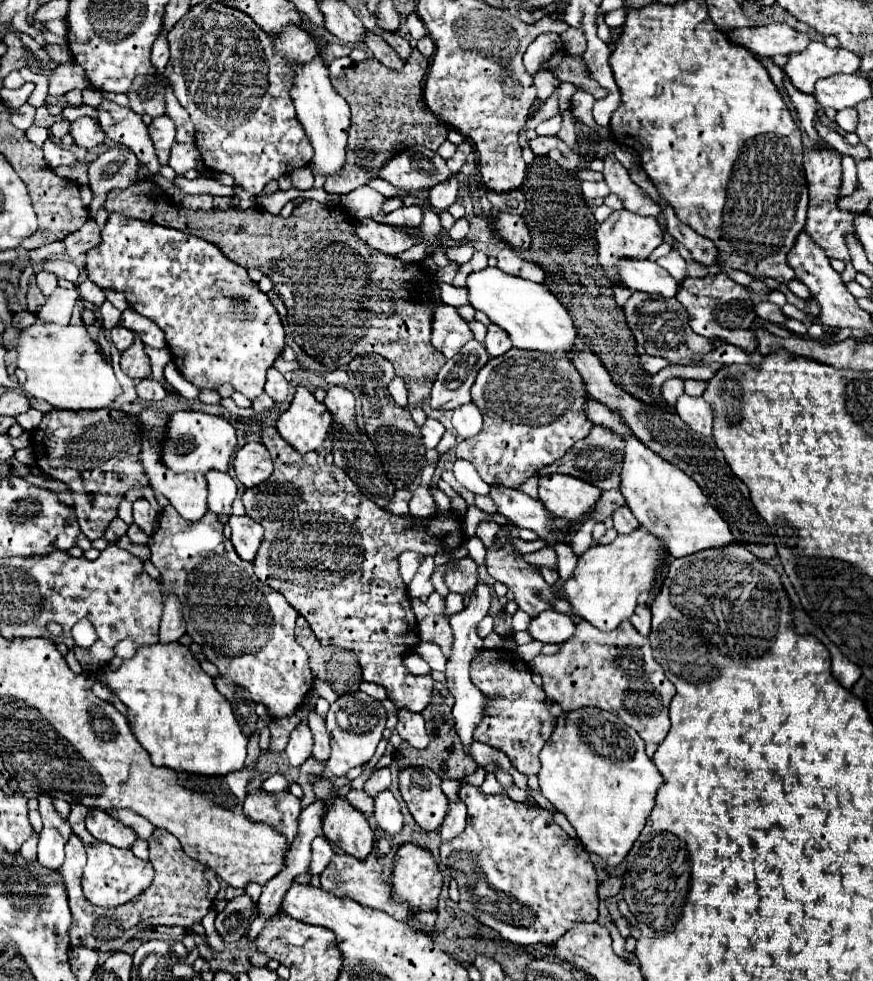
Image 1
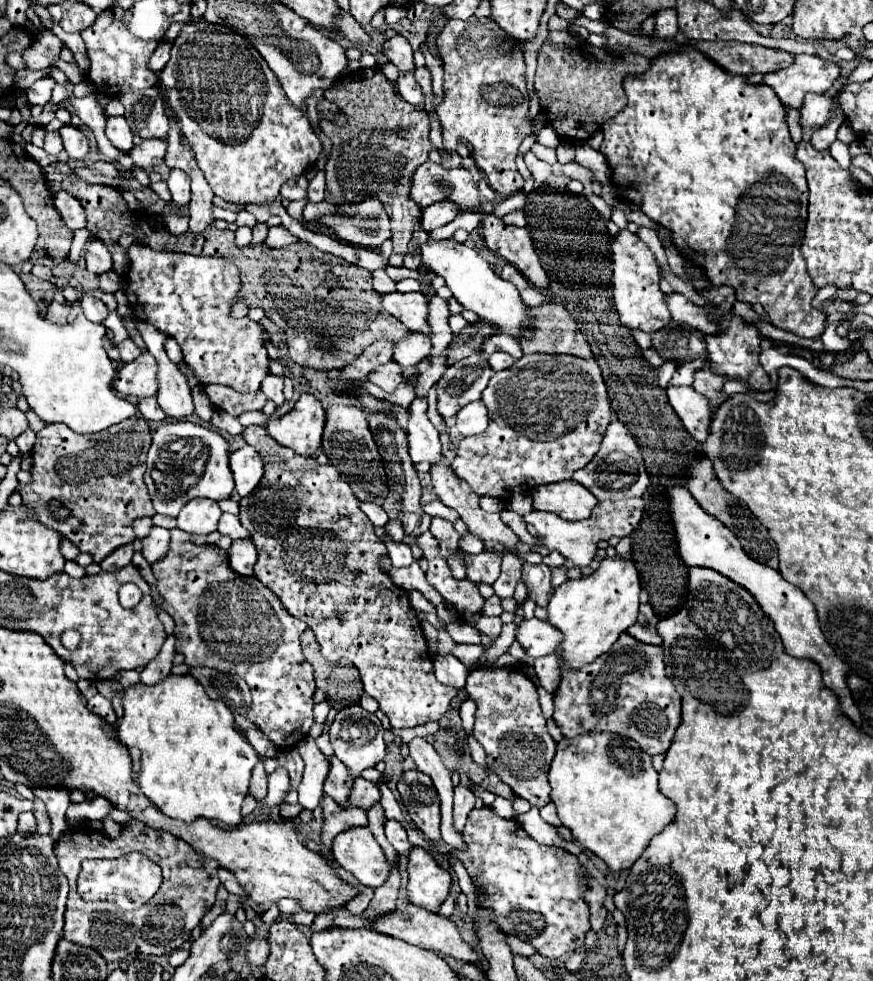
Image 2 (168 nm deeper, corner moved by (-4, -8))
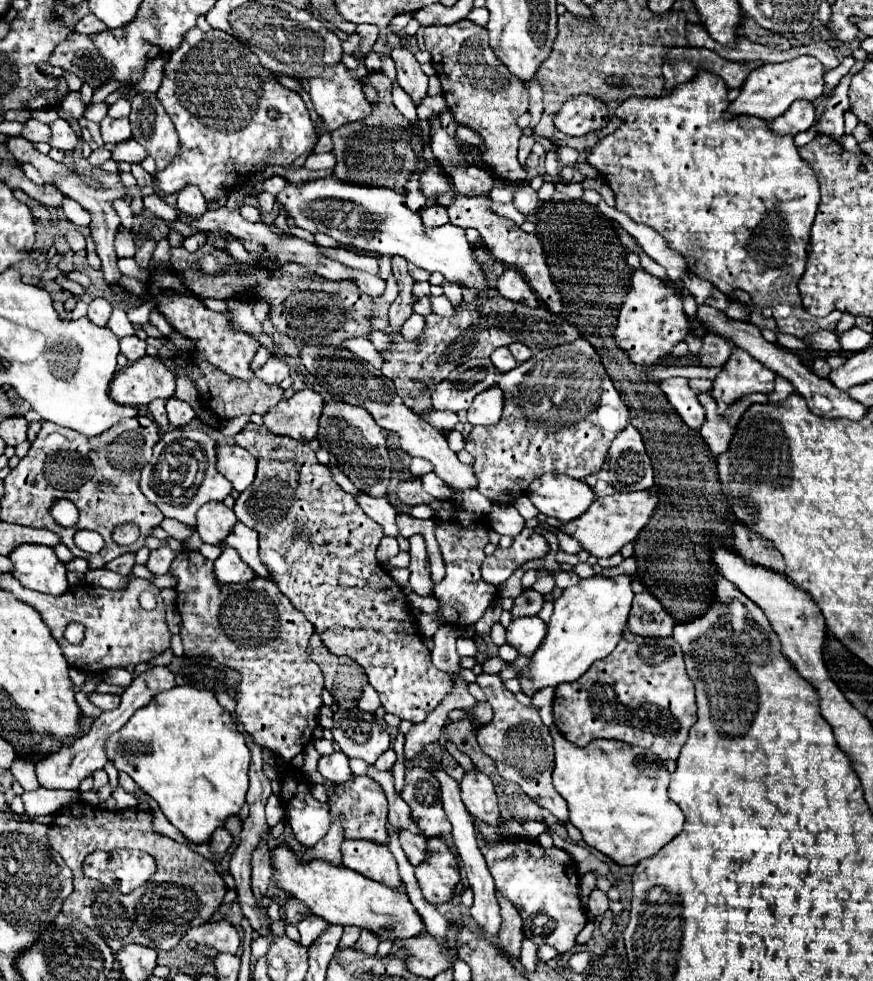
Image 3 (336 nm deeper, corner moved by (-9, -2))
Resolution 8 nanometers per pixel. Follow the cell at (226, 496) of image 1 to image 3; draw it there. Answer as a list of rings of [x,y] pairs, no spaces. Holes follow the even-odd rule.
[[[241,521],[235,523],[233,531],[227,535],[225,543],[229,547],[235,547],[241,555],[241,559],[259,575],[259,577],[269,577],[267,569],[263,567],[263,563],[259,561],[259,555],[257,555],[257,531],[255,529],[249,529],[245,527]]]

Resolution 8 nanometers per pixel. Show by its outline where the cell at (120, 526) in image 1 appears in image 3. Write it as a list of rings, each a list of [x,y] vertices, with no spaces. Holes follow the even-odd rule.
[[[125,553],[125,555],[117,557],[117,559],[113,559],[111,563],[107,563],[107,569],[115,571],[119,575],[129,575],[133,565],[135,565],[135,553]]]

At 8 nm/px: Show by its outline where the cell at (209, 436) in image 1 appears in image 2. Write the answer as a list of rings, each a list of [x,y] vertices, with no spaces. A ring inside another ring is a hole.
[[[190,421],[160,423],[154,431],[152,445],[148,449],[144,473],[144,481],[156,513],[176,517],[182,505],[186,505],[186,501],[192,501],[194,497],[206,497],[212,501],[228,499],[234,491],[228,455],[228,441],[212,429],[206,429]],[[154,473],[162,473],[160,483],[156,483],[156,479],[152,477]]]

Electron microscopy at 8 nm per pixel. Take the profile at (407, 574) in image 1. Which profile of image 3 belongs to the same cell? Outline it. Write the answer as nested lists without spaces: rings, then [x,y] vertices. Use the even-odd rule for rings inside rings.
[[[371,495],[357,497],[361,509],[383,527],[383,533],[389,537],[399,537],[399,527],[395,523],[395,507],[387,499],[377,499]]]

